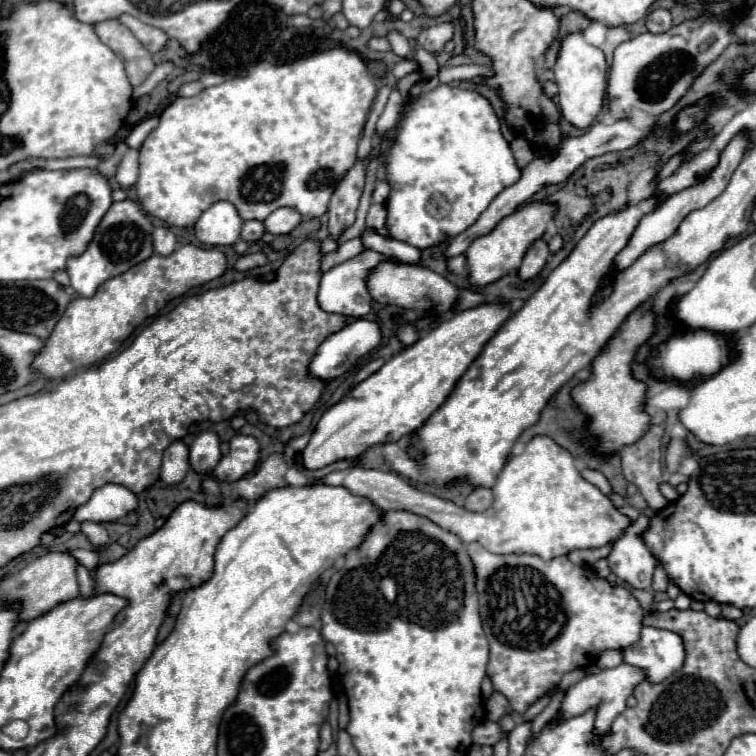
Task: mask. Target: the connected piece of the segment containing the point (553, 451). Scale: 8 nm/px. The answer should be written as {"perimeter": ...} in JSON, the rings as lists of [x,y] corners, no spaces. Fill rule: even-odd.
{"perimeter":[[[543,435],[533,437],[521,455],[513,455],[507,461],[497,475],[497,483],[491,487],[493,503],[483,513],[471,513],[463,507],[457,507],[453,501],[419,491],[391,471],[349,467],[309,483],[345,487],[353,495],[369,499],[381,511],[403,509],[423,515],[439,527],[455,533],[461,541],[477,541],[491,553],[529,553],[539,555],[541,559],[555,559],[575,549],[591,549],[615,543],[633,523],[613,505],[607,495],[581,477],[575,467],[575,459],[567,449]]]}

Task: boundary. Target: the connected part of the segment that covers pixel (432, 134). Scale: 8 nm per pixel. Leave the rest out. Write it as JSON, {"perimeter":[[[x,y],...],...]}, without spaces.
{"perimeter":[[[441,83],[435,89],[417,95],[409,111],[401,113],[397,125],[385,131],[383,139],[393,139],[391,147],[385,151],[387,181],[391,185],[391,193],[385,203],[385,229],[391,239],[405,241],[417,249],[431,249],[445,239],[463,233],[505,187],[517,183],[521,177],[521,169],[517,167],[511,147],[501,133],[499,117],[495,115],[489,99],[469,89]]]}

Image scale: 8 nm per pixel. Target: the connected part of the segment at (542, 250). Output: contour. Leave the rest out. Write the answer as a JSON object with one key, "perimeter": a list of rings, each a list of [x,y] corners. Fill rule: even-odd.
{"perimeter":[[[537,239],[535,243],[531,243],[531,247],[527,249],[523,263],[519,267],[519,277],[521,279],[533,279],[543,269],[543,265],[547,263],[547,257],[549,257],[549,247],[543,239]]]}

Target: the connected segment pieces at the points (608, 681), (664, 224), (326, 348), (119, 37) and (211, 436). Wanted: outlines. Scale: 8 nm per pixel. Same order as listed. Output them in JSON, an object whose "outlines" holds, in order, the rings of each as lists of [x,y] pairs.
{"outlines":[[[[621,663],[613,669],[603,669],[595,675],[587,675],[583,677],[579,683],[575,683],[569,691],[567,691],[567,697],[561,705],[561,711],[565,713],[565,717],[575,717],[575,715],[581,715],[583,711],[589,711],[589,709],[597,709],[597,719],[595,719],[595,733],[601,735],[605,733],[607,729],[611,729],[611,723],[613,719],[627,707],[625,701],[627,697],[633,693],[633,689],[647,679],[647,671],[639,669],[639,667],[631,667],[629,663]]],[[[743,133],[737,135],[737,137],[735,137],[727,147],[725,147],[725,151],[721,153],[721,161],[719,161],[719,165],[713,169],[711,175],[707,175],[699,185],[689,187],[689,189],[685,189],[685,191],[681,191],[681,193],[675,193],[675,195],[667,197],[667,199],[661,203],[659,209],[655,209],[653,213],[645,215],[645,217],[639,221],[639,225],[637,225],[633,237],[629,239],[627,247],[625,247],[625,249],[615,257],[615,265],[617,265],[619,269],[629,267],[629,265],[631,265],[639,255],[643,255],[649,247],[653,247],[653,245],[657,245],[657,243],[663,243],[667,237],[671,237],[671,235],[675,233],[675,229],[679,227],[679,223],[681,223],[681,221],[683,221],[691,211],[705,207],[711,199],[715,199],[717,195],[721,195],[723,189],[727,187],[727,183],[729,183],[733,171],[735,171],[737,165],[741,163],[743,153],[745,153],[745,149],[747,149],[749,145],[751,145],[751,141],[747,141],[747,135],[743,135]]],[[[357,319],[355,323],[329,335],[319,345],[319,351],[315,351],[307,371],[311,377],[329,383],[347,373],[359,357],[375,349],[379,343],[381,331],[377,323]]],[[[117,19],[95,23],[95,31],[105,45],[109,45],[115,53],[121,53],[125,71],[133,87],[141,85],[147,79],[147,75],[155,69],[153,55]]],[[[203,431],[195,437],[195,441],[189,447],[189,461],[191,467],[199,473],[199,475],[209,475],[215,465],[221,459],[221,451],[219,451],[219,435],[213,431]]]]}

